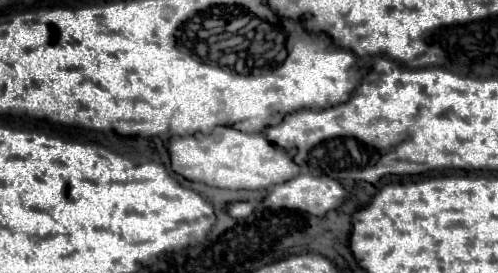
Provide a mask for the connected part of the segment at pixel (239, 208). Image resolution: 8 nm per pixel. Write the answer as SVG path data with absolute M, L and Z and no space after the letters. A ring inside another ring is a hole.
M235 202L235 204L229 204L227 212L235 218L247 218L253 212L253 206L249 202Z

